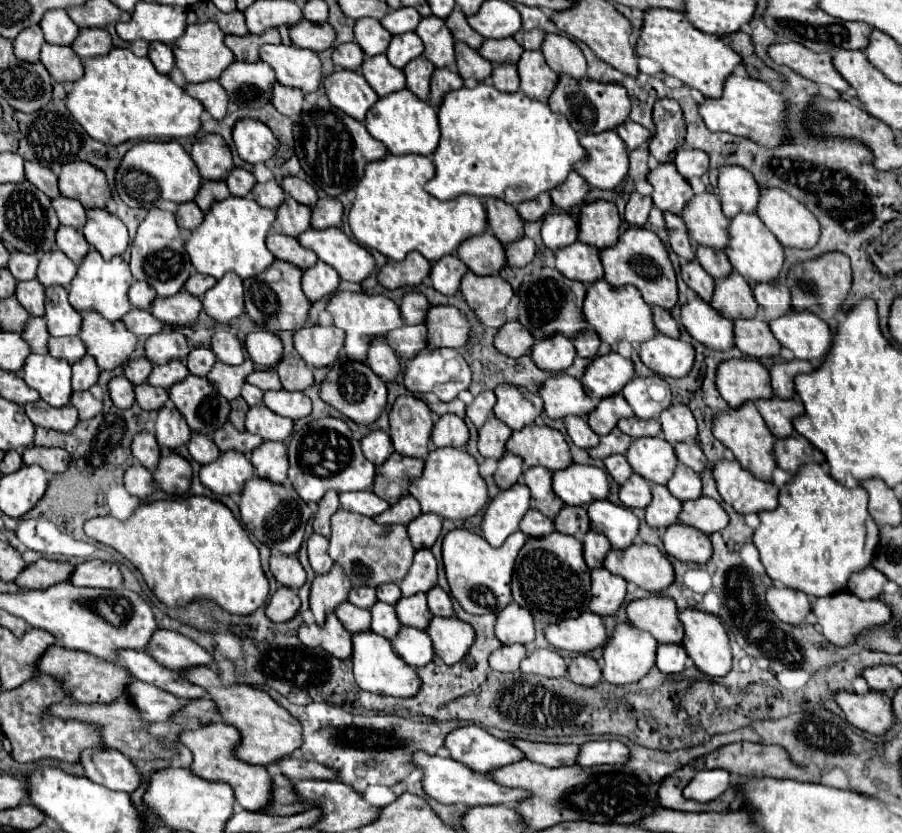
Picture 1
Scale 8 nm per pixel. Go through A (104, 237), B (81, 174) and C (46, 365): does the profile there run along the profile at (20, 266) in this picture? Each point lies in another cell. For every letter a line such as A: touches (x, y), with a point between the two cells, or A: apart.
A: apart
B: apart
C: apart

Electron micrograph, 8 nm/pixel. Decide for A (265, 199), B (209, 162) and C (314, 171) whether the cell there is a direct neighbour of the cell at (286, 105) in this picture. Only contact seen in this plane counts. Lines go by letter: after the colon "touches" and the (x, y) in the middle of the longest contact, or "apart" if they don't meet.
A: apart
B: apart
C: touches (299, 113)

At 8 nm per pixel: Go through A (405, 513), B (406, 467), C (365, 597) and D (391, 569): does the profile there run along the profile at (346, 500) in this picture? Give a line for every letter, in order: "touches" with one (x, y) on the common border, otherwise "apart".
A: touches (382, 512)
B: touches (380, 497)
C: apart
D: touches (356, 512)

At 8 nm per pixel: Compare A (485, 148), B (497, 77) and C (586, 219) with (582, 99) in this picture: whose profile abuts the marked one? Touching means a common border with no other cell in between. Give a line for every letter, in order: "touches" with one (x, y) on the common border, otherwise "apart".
A: touches (565, 118)
B: apart
C: apart

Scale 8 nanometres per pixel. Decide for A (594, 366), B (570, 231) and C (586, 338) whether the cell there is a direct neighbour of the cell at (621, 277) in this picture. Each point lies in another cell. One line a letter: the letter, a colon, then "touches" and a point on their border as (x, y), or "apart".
A: apart
B: apart
C: apart

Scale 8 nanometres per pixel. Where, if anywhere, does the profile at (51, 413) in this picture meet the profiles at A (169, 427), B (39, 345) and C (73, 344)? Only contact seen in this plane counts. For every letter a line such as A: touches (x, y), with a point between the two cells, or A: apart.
A: apart
B: apart
C: apart

